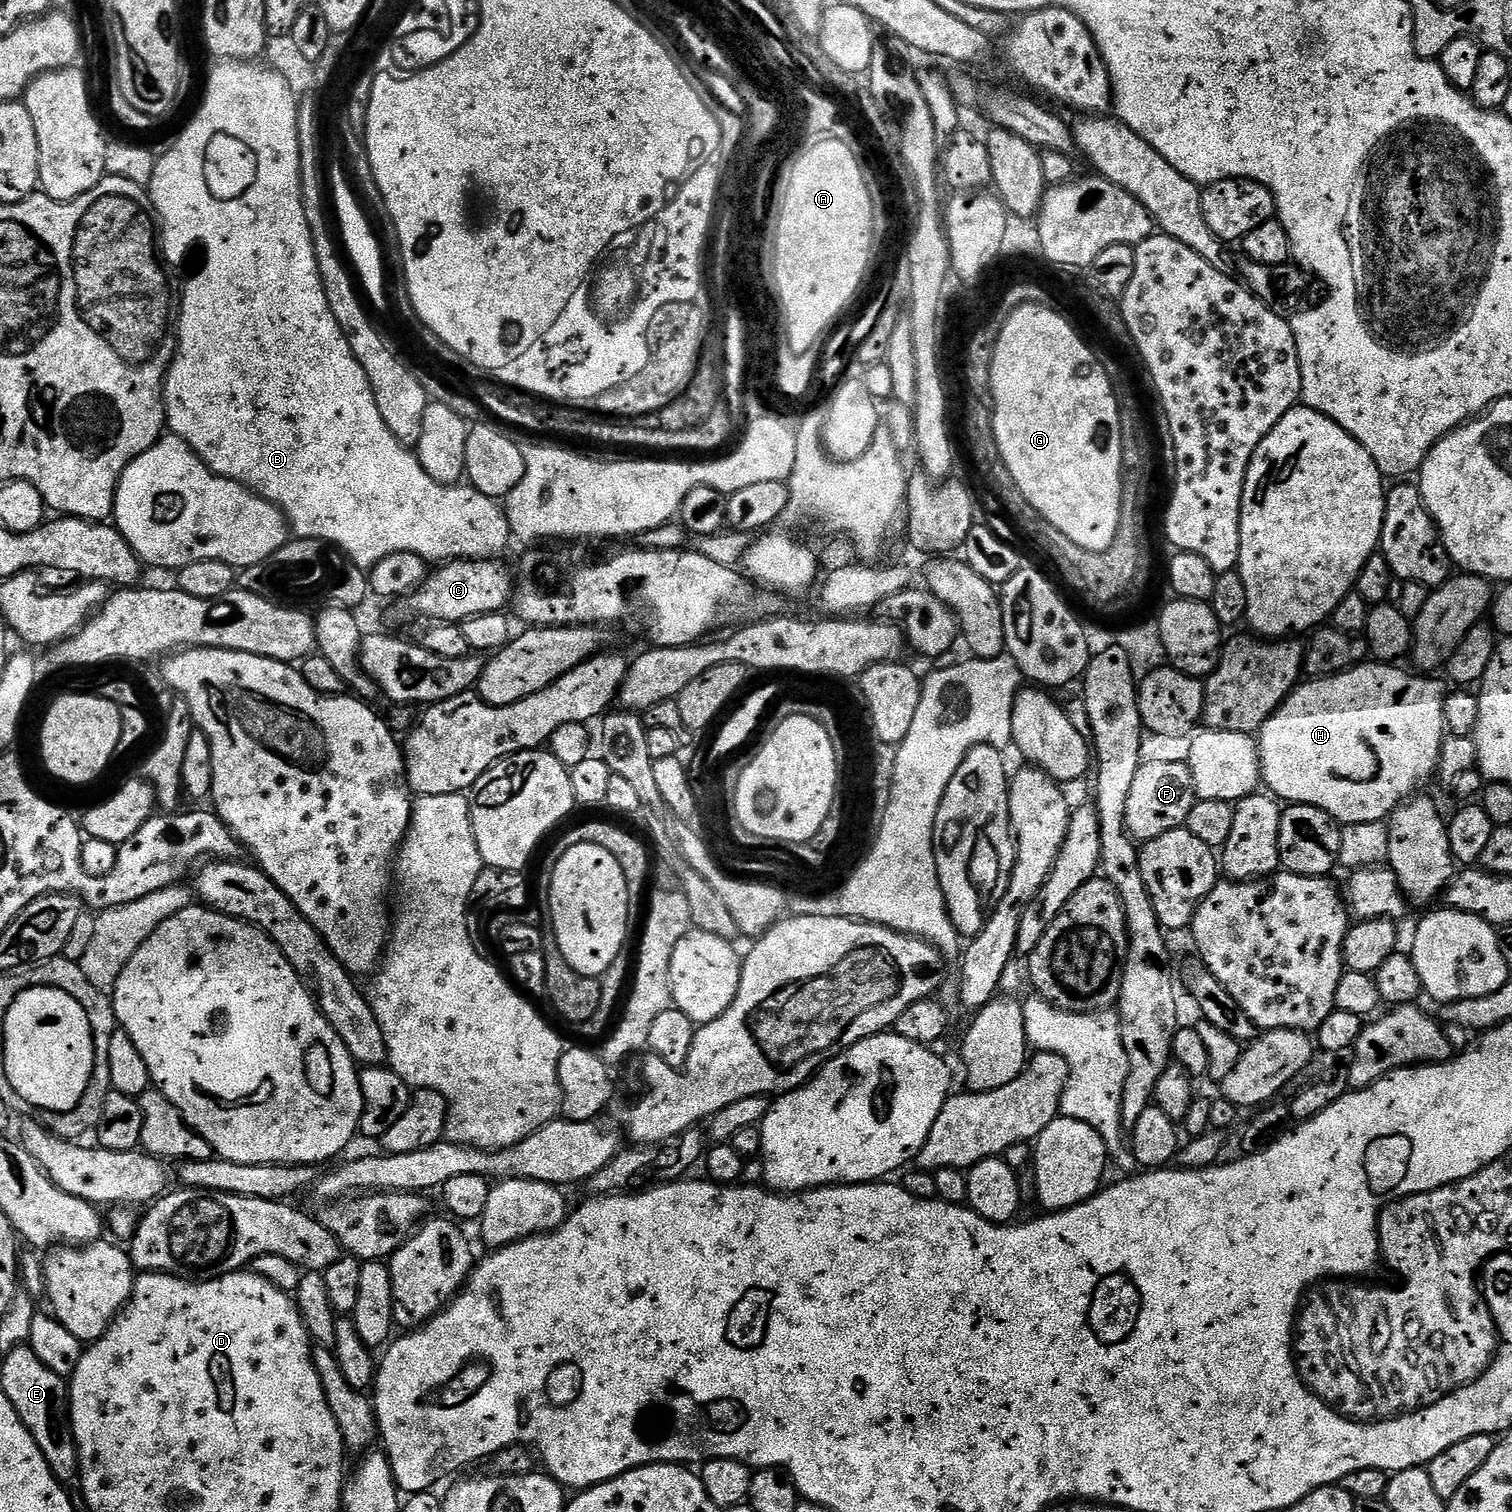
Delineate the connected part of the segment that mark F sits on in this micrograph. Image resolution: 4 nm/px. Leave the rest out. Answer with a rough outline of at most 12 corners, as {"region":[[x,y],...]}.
{"region":[[1141,763],[1126,802],[1137,842],[1187,825],[1187,763]]}

